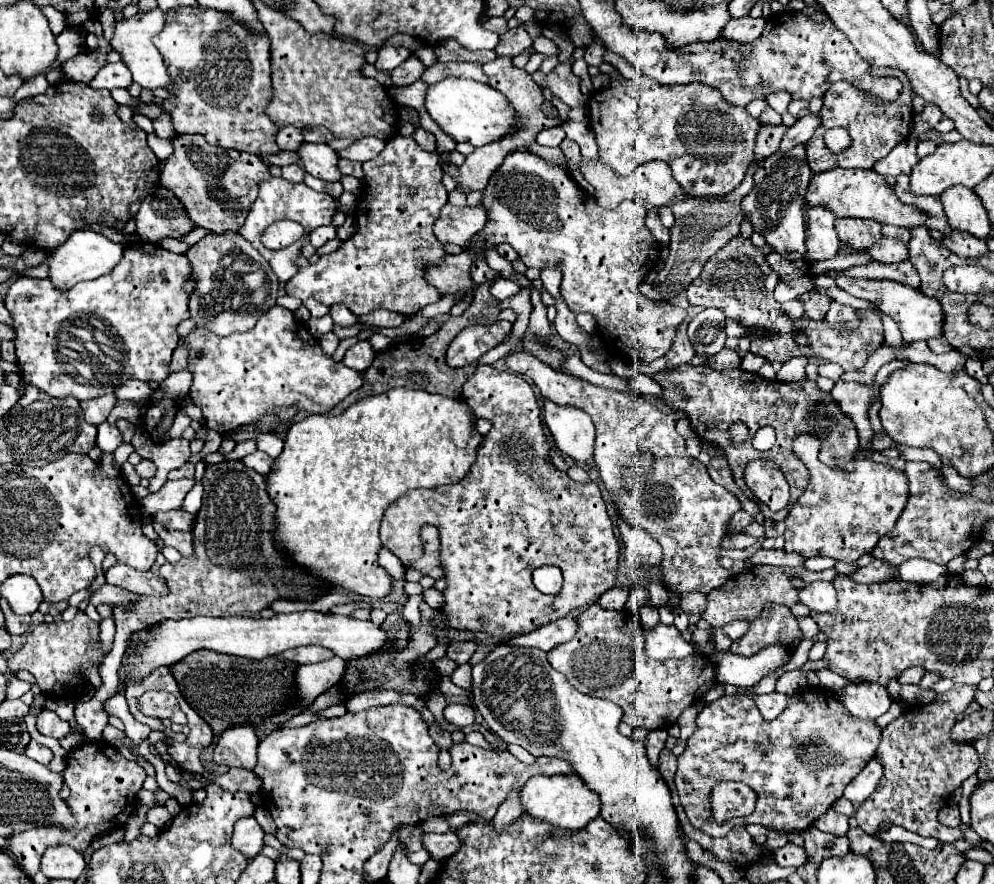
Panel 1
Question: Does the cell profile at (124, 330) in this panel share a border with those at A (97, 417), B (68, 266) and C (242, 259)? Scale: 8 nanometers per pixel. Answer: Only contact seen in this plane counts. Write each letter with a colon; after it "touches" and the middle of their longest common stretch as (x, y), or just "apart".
A: touches (98, 396)
B: touches (85, 280)
C: touches (195, 284)

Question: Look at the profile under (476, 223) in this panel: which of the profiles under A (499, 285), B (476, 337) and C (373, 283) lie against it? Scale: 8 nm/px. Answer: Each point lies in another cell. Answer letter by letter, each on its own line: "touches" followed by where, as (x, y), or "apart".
A: apart
B: apart
C: touches (435, 221)

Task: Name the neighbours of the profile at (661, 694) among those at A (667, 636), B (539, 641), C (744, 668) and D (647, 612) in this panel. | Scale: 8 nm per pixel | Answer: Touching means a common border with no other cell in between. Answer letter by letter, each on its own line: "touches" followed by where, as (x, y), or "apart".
A: touches (660, 659)
B: touches (569, 639)
C: touches (714, 669)
D: touches (640, 620)

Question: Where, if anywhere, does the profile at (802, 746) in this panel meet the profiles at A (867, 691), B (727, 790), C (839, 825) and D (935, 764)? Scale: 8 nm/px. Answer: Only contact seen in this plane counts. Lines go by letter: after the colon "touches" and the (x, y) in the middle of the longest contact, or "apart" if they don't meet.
A: touches (850, 712)
B: touches (746, 785)
C: touches (821, 815)
D: touches (878, 744)

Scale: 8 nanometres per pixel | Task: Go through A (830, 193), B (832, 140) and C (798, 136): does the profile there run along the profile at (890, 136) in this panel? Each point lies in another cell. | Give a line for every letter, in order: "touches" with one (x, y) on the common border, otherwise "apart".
A: touches (842, 168)
B: touches (828, 148)
C: touches (815, 129)

